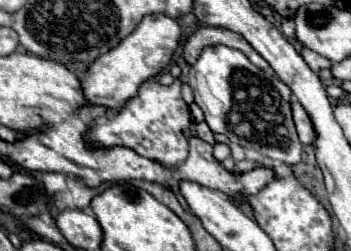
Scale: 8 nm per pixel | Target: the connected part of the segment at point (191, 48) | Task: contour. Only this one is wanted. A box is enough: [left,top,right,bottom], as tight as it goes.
[183,26,273,74]

